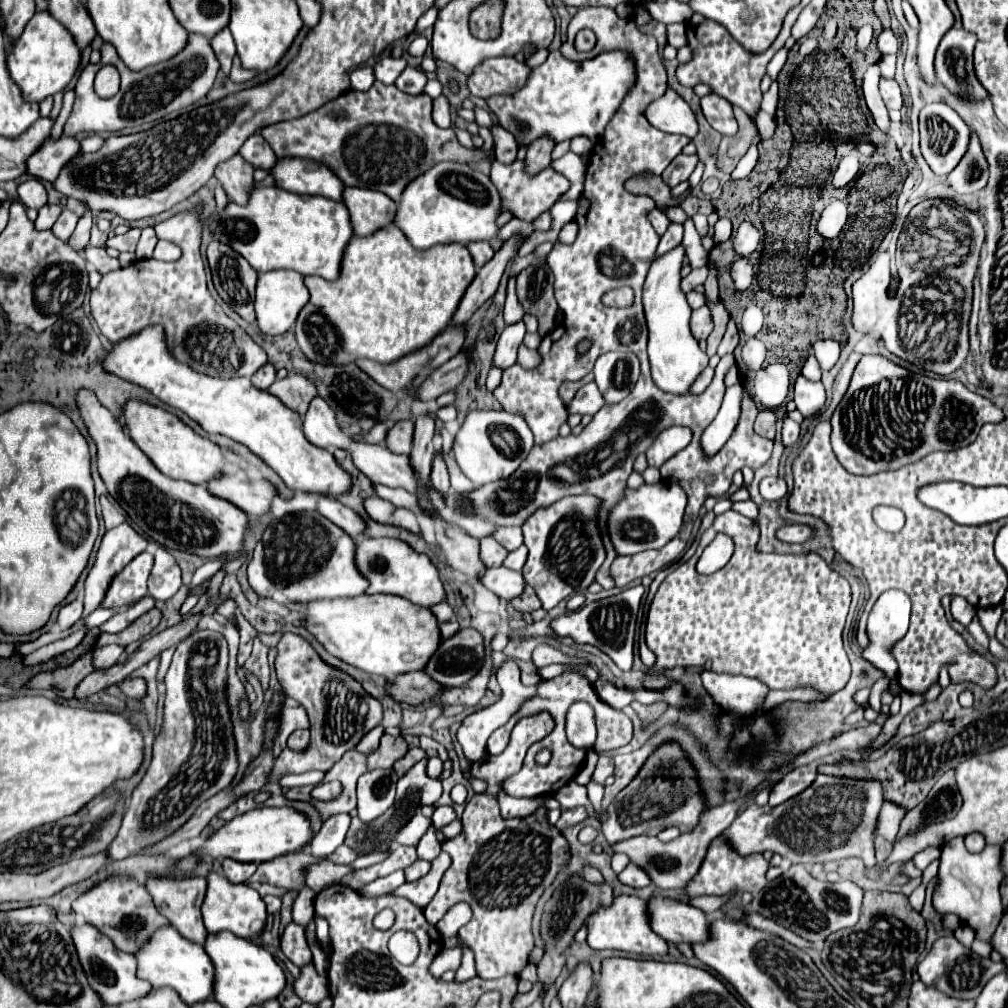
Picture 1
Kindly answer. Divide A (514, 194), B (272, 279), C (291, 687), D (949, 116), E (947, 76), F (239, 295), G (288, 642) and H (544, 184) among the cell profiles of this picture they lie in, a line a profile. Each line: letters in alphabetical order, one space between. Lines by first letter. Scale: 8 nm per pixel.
A H
B
C G
D
E
F

